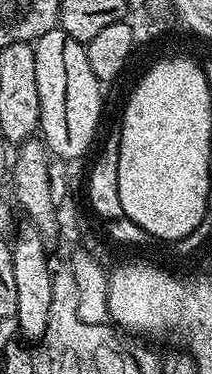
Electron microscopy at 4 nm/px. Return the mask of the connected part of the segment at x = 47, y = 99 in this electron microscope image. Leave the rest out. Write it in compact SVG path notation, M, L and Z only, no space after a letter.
M61 29L47 31L40 39L35 40L33 46L37 57L37 97L41 101L39 131L42 142L56 160L79 159L90 149L91 142L99 131L99 118L103 115L104 88L99 79L93 77L86 46L69 37L69 33Z

